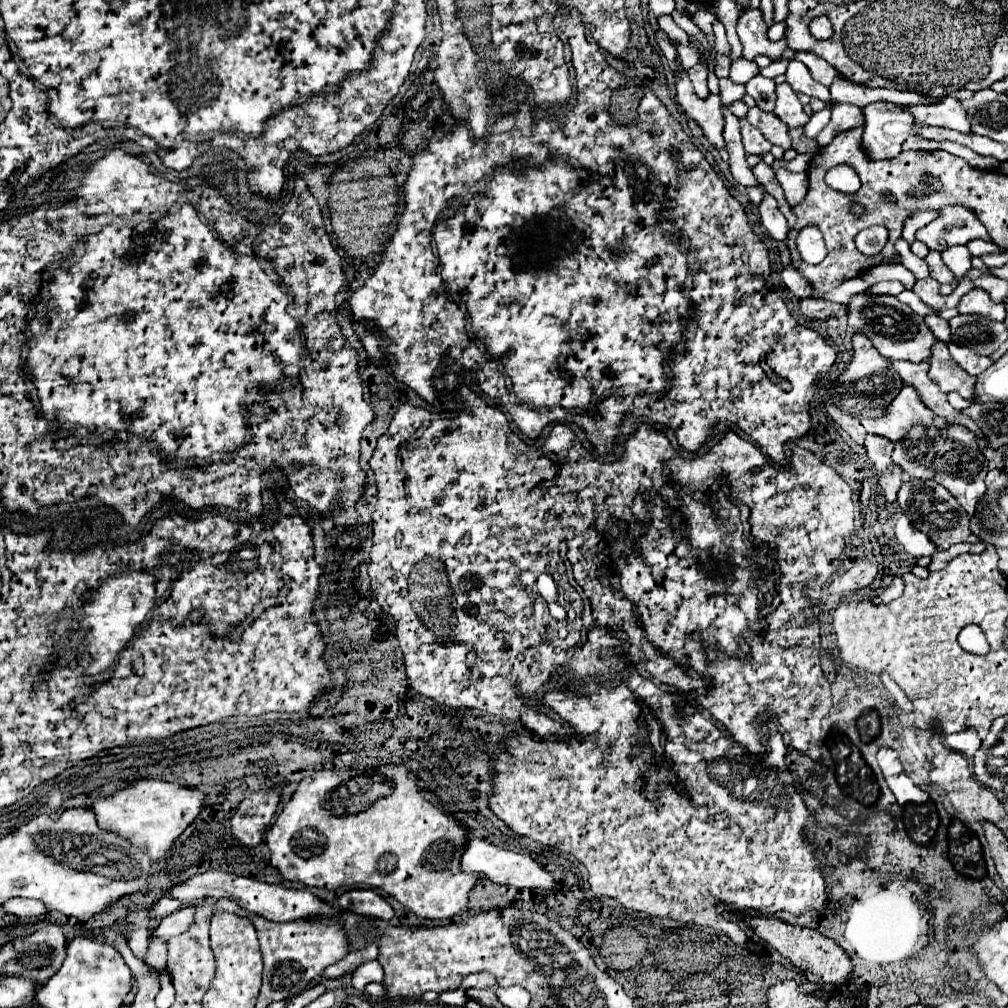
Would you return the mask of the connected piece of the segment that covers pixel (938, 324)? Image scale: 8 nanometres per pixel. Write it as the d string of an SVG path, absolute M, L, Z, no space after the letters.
M932 314L932 316L926 316L926 324L928 328L934 332L934 336L942 342L950 342L950 326L948 326L948 320L940 318L938 314Z

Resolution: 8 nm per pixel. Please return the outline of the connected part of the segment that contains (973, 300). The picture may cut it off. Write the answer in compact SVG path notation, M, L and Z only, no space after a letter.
M974 288L972 292L968 292L960 304L958 304L960 314L980 314L980 316L988 316L994 320L1004 320L1006 318L1006 308L1004 304L996 304L990 300L990 296L986 294L986 290L982 288Z

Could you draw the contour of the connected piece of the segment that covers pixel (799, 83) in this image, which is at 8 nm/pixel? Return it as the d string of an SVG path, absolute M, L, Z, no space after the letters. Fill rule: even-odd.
M792 60L788 70L786 70L786 82L796 90L802 92L806 96L814 96L824 100L826 104L830 104L830 92L826 86L822 86L820 82L816 82L810 74L810 70L806 70L806 66L798 60Z

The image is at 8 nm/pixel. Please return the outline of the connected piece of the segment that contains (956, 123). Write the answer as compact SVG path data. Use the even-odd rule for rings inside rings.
M946 96L940 104L930 106L908 106L908 110L914 114L916 122L926 126L944 126L952 128L964 134L970 134L970 120L966 118L966 110L960 106L960 102L952 96Z

